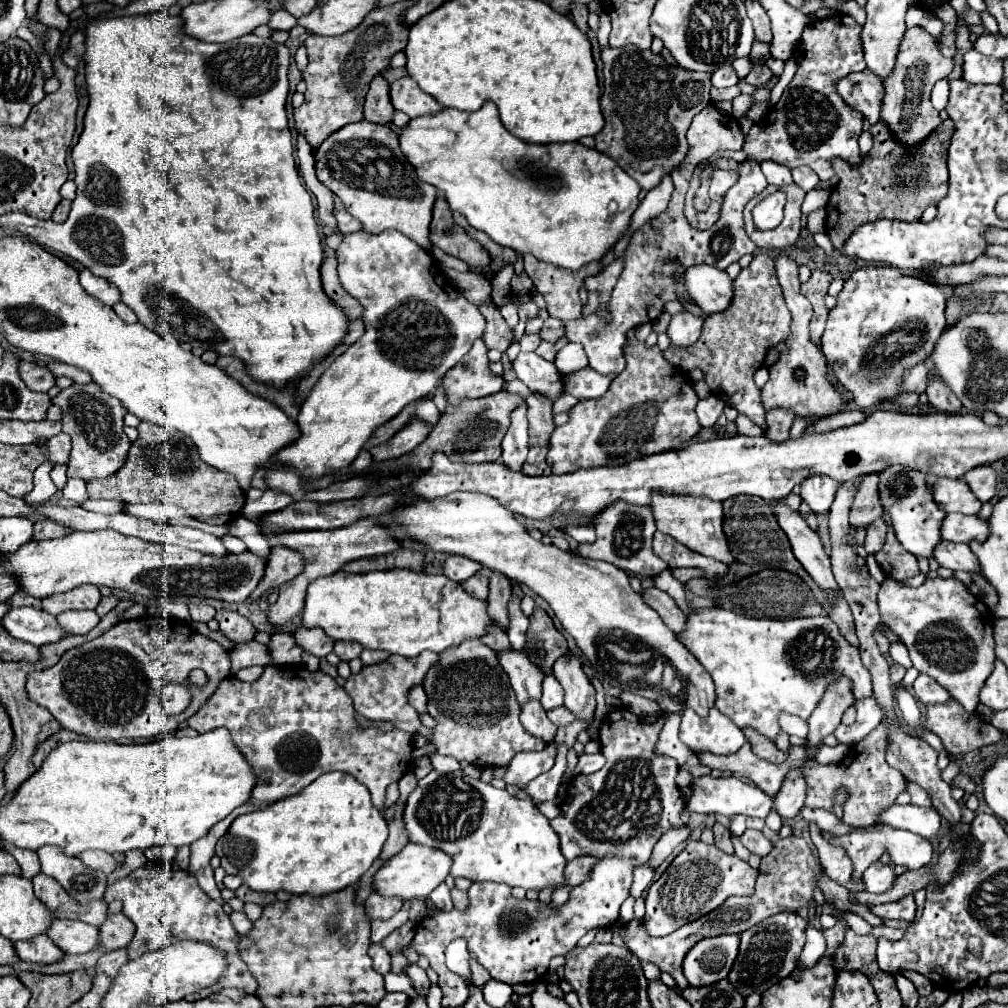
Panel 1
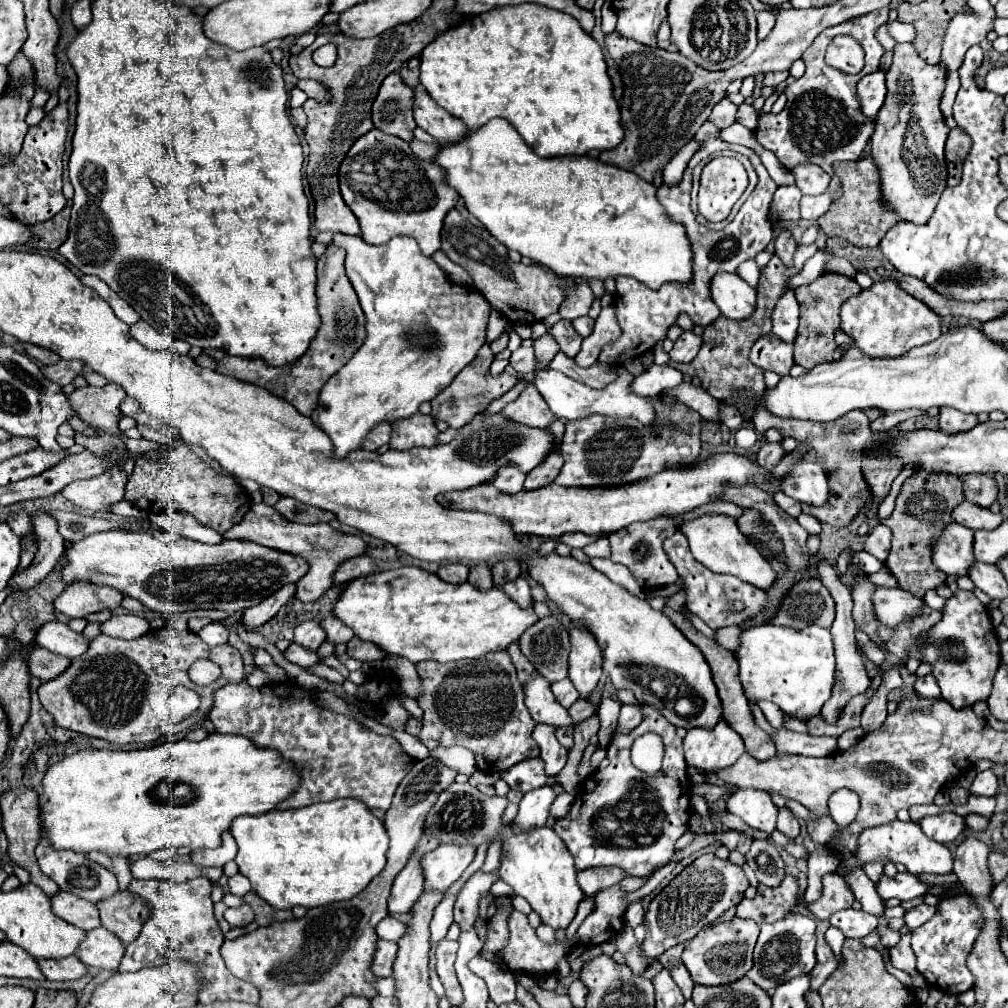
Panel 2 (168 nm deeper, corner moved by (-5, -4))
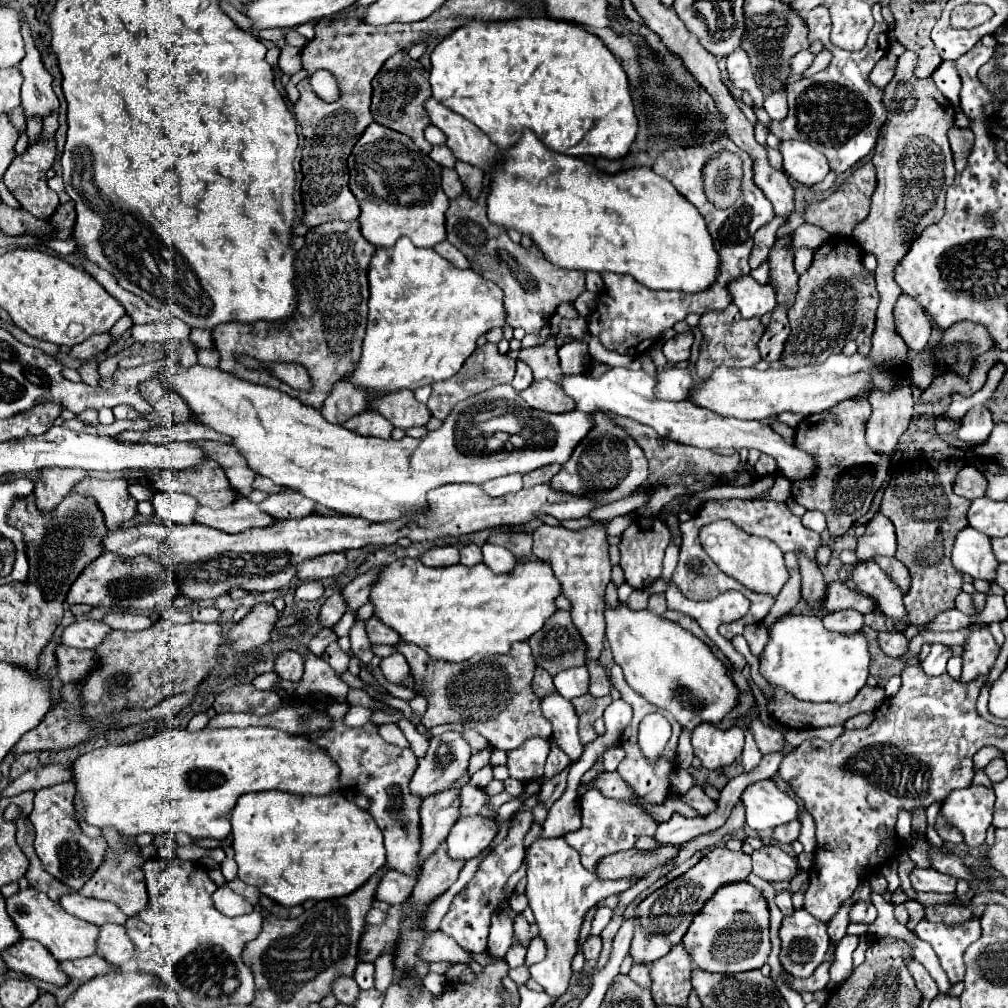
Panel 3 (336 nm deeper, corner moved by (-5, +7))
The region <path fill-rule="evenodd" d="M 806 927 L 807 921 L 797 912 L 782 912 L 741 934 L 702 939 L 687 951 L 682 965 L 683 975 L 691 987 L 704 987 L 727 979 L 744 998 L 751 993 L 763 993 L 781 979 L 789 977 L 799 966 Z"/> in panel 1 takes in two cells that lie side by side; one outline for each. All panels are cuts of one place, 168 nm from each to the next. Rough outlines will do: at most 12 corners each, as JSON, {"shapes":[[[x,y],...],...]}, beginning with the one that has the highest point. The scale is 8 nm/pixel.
{"shapes":[[[782,912],[739,934],[727,980],[746,998],[796,969],[807,921]],[[739,934],[708,937],[687,951],[689,986],[727,979]]]}

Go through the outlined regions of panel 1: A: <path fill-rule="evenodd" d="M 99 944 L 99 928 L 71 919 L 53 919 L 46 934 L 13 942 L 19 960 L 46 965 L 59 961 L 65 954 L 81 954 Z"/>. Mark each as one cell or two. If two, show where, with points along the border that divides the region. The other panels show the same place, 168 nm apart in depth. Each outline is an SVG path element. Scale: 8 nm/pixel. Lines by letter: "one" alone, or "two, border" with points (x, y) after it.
A: two, border (44, 934), (55, 944), (65, 953)

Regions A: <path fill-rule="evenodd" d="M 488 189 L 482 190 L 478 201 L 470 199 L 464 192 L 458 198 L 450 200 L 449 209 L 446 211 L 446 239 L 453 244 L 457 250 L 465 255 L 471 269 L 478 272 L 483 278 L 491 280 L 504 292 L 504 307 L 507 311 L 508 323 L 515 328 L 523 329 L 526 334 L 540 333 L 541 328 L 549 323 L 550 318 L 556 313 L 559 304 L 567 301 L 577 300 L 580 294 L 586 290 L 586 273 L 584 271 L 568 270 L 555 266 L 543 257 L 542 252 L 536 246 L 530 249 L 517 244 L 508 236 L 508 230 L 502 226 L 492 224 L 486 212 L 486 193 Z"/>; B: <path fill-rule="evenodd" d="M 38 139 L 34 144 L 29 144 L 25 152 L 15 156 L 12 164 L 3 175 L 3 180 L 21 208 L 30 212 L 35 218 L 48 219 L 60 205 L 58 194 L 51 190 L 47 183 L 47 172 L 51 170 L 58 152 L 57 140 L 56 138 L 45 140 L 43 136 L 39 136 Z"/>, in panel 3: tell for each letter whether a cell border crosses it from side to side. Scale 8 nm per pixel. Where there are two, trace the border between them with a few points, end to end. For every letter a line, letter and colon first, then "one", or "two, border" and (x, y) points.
A: one
B: one

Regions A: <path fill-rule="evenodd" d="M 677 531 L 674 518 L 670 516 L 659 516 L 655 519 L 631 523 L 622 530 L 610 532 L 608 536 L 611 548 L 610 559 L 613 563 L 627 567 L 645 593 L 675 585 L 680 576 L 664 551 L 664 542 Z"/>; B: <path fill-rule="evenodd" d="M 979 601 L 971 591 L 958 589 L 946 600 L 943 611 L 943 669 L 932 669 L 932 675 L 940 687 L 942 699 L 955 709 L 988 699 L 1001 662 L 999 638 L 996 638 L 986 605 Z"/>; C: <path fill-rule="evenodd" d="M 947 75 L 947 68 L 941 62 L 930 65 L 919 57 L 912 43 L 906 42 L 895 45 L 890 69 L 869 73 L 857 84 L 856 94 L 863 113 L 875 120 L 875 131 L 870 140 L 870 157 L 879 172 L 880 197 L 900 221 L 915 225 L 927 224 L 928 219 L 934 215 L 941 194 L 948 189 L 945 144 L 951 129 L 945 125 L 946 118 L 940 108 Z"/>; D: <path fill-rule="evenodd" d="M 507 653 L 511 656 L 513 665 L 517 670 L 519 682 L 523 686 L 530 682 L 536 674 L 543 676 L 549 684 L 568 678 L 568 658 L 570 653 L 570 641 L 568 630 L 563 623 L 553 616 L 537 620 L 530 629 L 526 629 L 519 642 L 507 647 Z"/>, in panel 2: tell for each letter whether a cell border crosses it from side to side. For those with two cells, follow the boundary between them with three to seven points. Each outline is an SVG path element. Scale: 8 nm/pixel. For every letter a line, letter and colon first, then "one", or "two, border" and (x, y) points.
A: one
B: one
C: two, border (886, 72), (885, 98), (874, 118)
D: two, border (518, 642), (518, 647), (522, 654), (537, 673)

